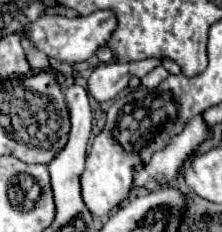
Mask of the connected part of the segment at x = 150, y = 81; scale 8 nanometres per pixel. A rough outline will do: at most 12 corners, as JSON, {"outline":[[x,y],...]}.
{"outline":[[165,67],[153,69],[141,79],[141,85],[147,89],[159,87],[163,79],[169,77]]}

